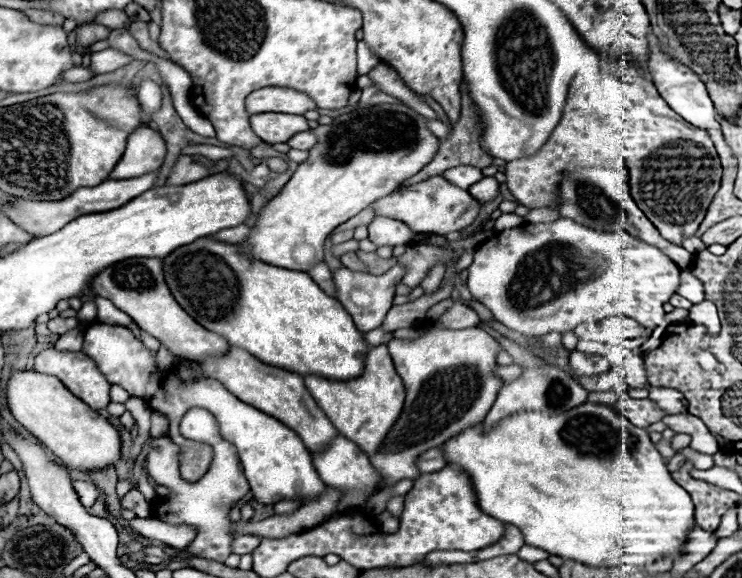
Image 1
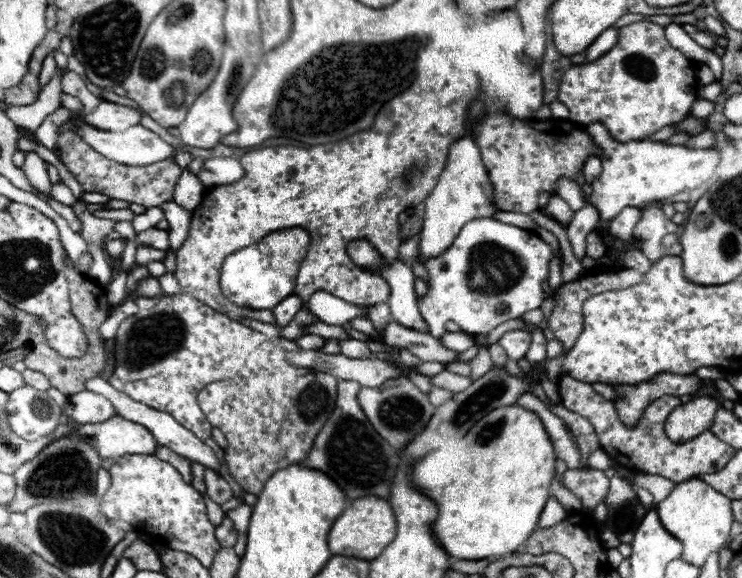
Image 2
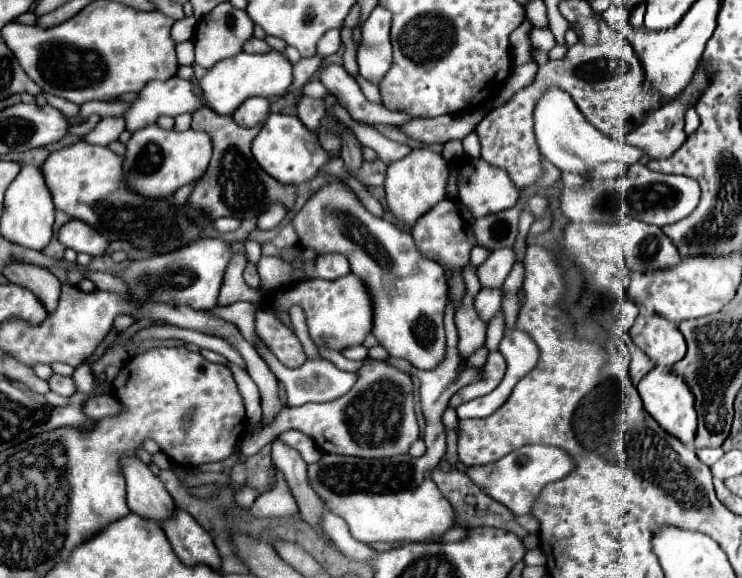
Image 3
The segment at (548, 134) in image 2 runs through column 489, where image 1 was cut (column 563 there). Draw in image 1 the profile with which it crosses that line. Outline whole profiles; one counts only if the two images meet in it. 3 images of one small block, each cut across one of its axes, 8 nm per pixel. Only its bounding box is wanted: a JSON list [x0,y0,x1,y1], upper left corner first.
[506,72,722,244]

